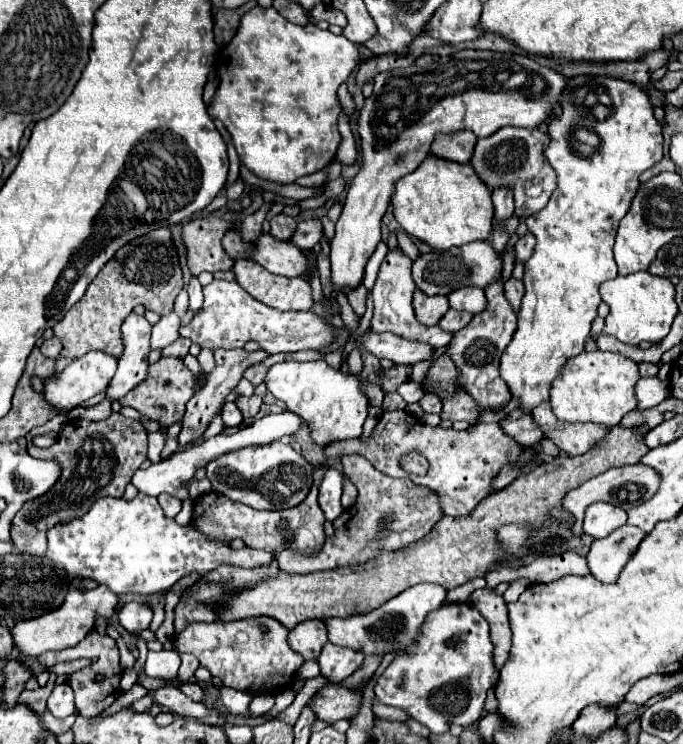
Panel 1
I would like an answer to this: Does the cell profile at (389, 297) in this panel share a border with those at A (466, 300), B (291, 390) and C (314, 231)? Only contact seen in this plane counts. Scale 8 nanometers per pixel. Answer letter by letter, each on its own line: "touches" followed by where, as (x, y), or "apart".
A: apart
B: apart
C: apart

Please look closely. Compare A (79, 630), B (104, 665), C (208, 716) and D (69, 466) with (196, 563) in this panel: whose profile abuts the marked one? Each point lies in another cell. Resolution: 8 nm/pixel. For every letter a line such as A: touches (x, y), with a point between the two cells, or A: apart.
A: touches (109, 588)
B: apart
C: apart
D: touches (76, 517)

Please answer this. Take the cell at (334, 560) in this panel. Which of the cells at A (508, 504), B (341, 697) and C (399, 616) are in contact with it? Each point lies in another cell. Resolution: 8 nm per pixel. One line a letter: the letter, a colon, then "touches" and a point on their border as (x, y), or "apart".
A: touches (368, 560)
B: apart
C: apart

